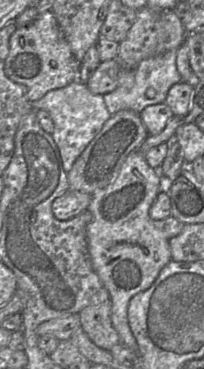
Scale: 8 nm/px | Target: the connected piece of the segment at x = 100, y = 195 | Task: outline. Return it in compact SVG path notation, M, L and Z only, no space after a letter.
M139 150L131 152L114 180L91 195L87 208L92 214L87 225L92 266L109 292L112 325L120 343L134 351L138 350L138 344L129 327L129 302L137 293L147 290L161 269L172 260L170 240L185 224L172 216L160 220L150 217L150 207L162 190L163 176L147 163L143 154Z

